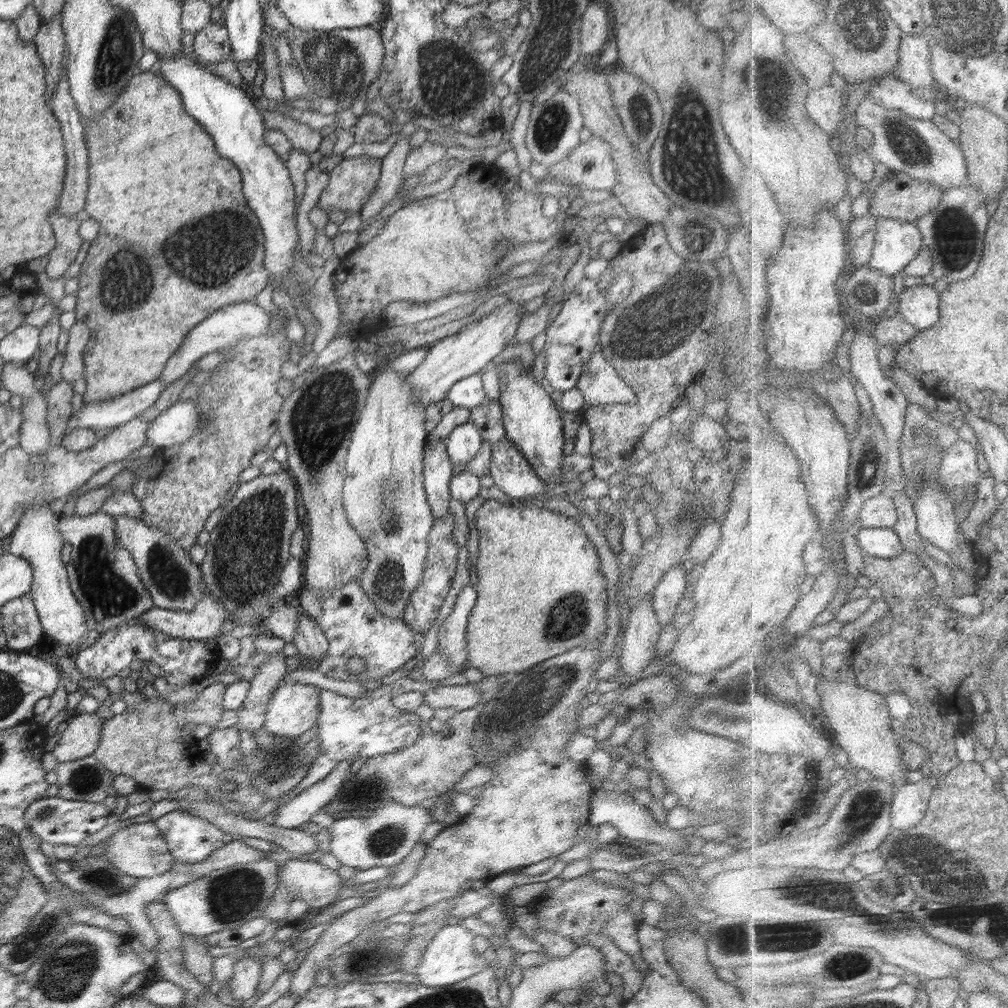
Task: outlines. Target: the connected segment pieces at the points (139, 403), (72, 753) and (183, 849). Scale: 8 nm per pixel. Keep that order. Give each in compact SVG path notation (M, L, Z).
M159 377L154 382L144 384L117 398L85 404L80 410L72 411L68 417L65 435L72 432L72 428L111 430L127 423L152 407L160 399L165 388Z
M71 713L67 719L68 727L61 736L53 738L49 750L59 763L73 762L95 755L104 721L105 719L96 713Z
M178 809L158 818L153 824L162 833L168 852L175 857L176 863L202 862L213 850L232 840L229 834L210 822Z

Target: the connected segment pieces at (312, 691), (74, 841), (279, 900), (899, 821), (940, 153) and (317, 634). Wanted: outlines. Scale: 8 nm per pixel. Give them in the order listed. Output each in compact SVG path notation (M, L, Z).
M284 678L274 690L265 716L265 728L276 737L300 739L317 723L320 688Z
M46 797L32 802L24 812L23 820L25 826L44 842L50 844L66 844L68 846L78 846L85 838L100 831L111 821L109 819L107 807L103 802L90 803L79 802L71 799L56 797Z
M284 855L280 862L277 897L262 910L260 917L266 917L266 919L270 919L270 922L286 918L290 914L290 903L293 900L304 900L311 906L311 910L315 911L321 910L338 900L338 892L346 881L342 880L337 871L322 865L318 860L304 861L298 857Z
M926 779L898 788L898 794L893 803L895 830L910 830L912 826L924 821L928 815L935 788Z
M864 99L854 120L874 132L872 156L876 162L886 164L892 173L904 171L915 179L936 183L946 190L969 182L969 162L963 146L958 141L954 142L942 125L934 124L932 119L916 119L902 109L890 109L872 99Z
M300 614L293 644L303 658L318 659L327 653L329 642L321 626L310 616Z

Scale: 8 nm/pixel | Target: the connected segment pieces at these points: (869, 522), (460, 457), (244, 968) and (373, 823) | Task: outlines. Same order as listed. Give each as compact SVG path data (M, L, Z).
M887 493L871 498L860 514L866 528L894 528L900 520L895 500Z
M470 422L457 426L446 438L446 450L453 464L465 465L480 452L483 443L479 428Z
M246 957L234 961L234 975L227 983L230 985L234 999L248 1000L257 993L256 986L260 982L262 974L262 962L252 957Z
M389 803L380 809L369 811L372 816L367 818L342 818L336 820L332 827L326 831L330 832L330 845L328 851L344 866L350 866L360 870L370 870L376 866L385 866L391 869L396 869L396 866L405 863L404 858L410 854L410 851L416 843L419 842L421 834L430 823L434 822L431 815L423 807L408 807L400 803Z

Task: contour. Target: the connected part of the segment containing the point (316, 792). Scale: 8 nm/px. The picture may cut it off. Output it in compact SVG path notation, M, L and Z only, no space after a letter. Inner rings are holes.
M351 759L340 762L326 779L306 788L290 802L277 808L274 825L284 829L298 829L299 826L308 823L312 816L326 808L328 802L339 794L342 782L350 776L349 769L353 762Z

